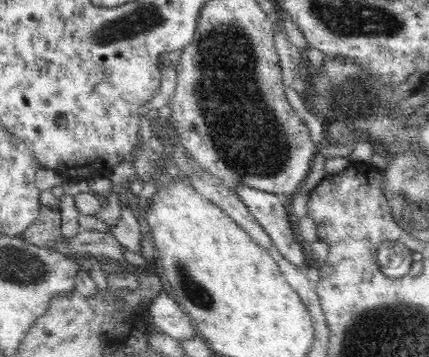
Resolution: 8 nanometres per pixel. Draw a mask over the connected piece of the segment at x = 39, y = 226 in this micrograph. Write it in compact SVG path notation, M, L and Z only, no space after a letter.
M39 207L39 218L29 227L22 237L24 244L45 247L53 250L55 243L63 239L61 233L62 220L61 210L56 207Z

